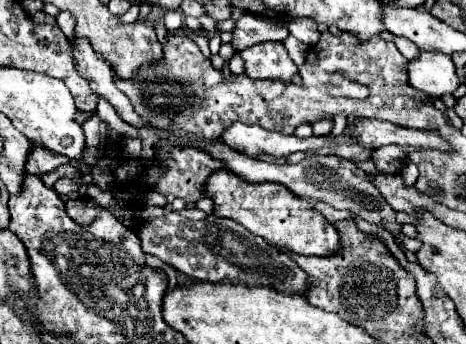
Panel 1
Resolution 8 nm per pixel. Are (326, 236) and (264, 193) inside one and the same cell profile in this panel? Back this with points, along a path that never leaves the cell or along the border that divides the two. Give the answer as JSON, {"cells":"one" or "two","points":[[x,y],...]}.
{"cells":"one","points":[[314,232],[282,228],[257,205]]}

